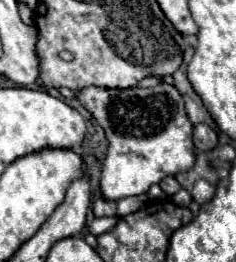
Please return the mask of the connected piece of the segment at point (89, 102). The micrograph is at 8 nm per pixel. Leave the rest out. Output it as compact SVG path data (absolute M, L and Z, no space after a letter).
M158 84L146 90L86 88L78 94L78 100L94 114L110 142L100 176L100 192L104 200L118 202L128 196L144 194L152 184L160 184L164 176L194 166L192 122L186 118L184 98L180 98L180 92L174 86Z

